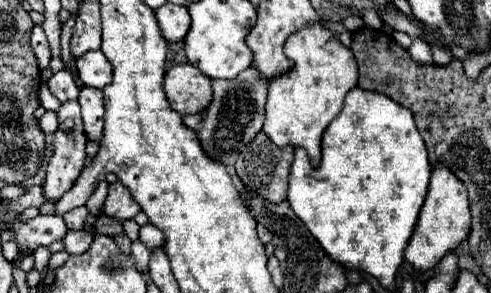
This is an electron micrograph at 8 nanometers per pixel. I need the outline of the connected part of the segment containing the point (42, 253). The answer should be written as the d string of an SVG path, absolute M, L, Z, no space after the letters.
M39 246L39 248L35 248L33 256L35 256L35 268L43 272L43 270L45 270L45 266L47 266L47 260L49 260L49 256L51 256L51 252L49 252L47 248Z

